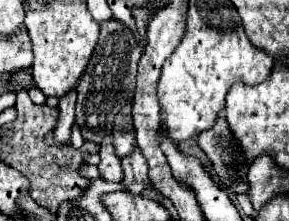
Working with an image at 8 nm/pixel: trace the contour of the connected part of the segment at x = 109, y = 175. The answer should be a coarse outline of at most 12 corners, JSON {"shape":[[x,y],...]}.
{"shape":[[110,135],[100,143],[98,171],[104,181],[122,181]]}

